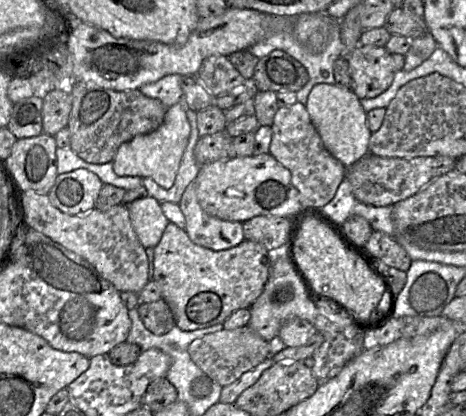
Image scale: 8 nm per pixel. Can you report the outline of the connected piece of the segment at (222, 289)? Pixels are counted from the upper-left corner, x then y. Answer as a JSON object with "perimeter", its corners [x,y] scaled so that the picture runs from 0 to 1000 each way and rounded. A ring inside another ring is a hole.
{"perimeter":[[[363,534],[345,577],[328,599],[328,654],[324,671],[333,675],[348,704],[348,719],[363,733],[376,781],[393,796],[416,796],[481,772],[506,745],[532,740],[562,704],[579,661],[584,606],[562,589],[536,577],[521,577],[494,599],[457,603],[414,584],[399,553]]]}

